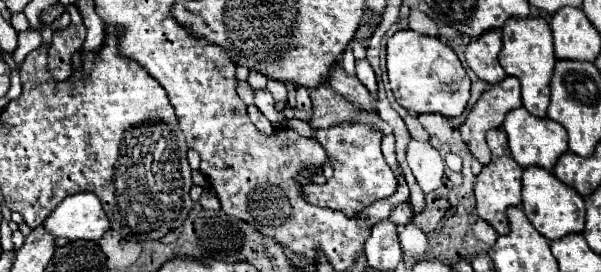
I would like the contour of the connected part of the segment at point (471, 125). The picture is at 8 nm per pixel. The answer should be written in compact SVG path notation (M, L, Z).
M506 76L500 84L494 84L490 90L486 90L480 96L476 106L468 114L466 122L460 126L462 140L466 142L468 150L482 166L490 162L486 132L492 128L500 128L506 114L520 106L522 106L520 82L512 76Z

